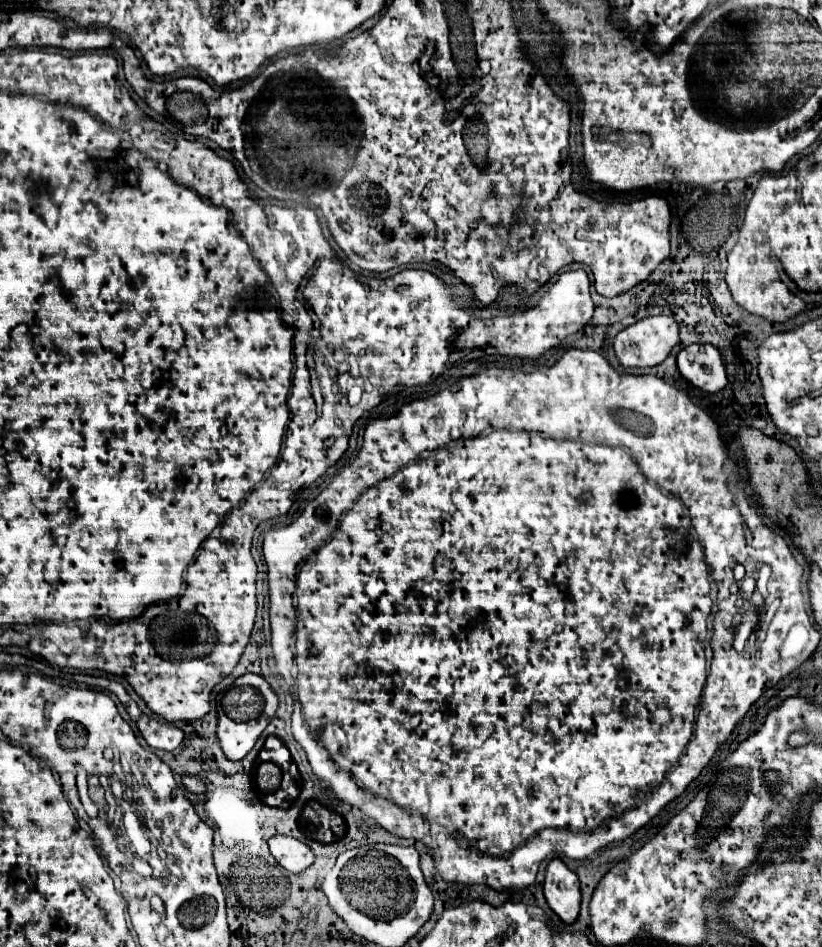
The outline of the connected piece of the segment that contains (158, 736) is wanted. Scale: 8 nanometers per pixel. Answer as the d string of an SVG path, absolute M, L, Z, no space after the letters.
M130 701L126 705L132 721L138 725L138 731L142 733L142 737L146 739L146 743L152 747L152 749L176 749L184 737L184 733L166 723L166 721L156 721L156 719L150 719L148 715L144 715L140 711L140 707L136 705L136 701Z

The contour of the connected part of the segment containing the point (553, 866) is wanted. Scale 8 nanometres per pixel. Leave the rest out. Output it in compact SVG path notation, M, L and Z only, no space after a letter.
M558 857L546 867L544 897L550 909L564 921L574 923L580 911L580 883L574 871L570 871Z

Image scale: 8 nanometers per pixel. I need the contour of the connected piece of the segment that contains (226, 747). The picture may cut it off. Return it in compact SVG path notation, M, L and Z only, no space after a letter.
M220 709L216 737L224 755L230 761L240 761L242 757L246 757L248 751L254 747L258 735L264 731L266 723L268 719L262 719L262 715L250 721L234 721Z

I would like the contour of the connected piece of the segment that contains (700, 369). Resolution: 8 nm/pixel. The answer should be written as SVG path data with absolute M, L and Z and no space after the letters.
M688 345L676 361L680 373L702 391L716 393L728 383L722 357L714 345Z

